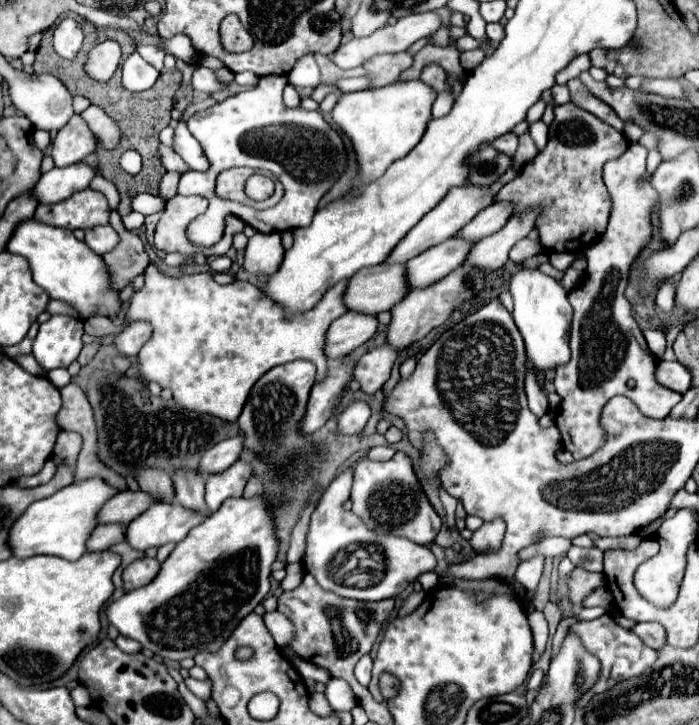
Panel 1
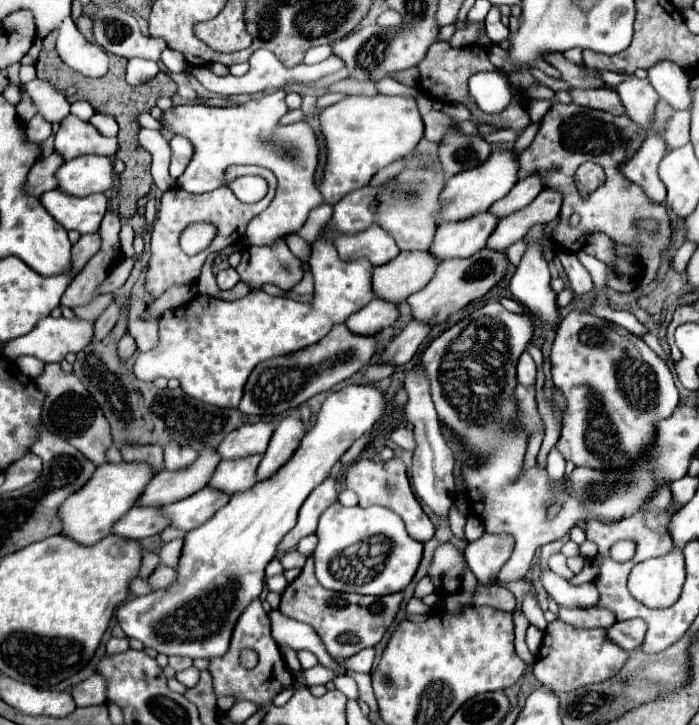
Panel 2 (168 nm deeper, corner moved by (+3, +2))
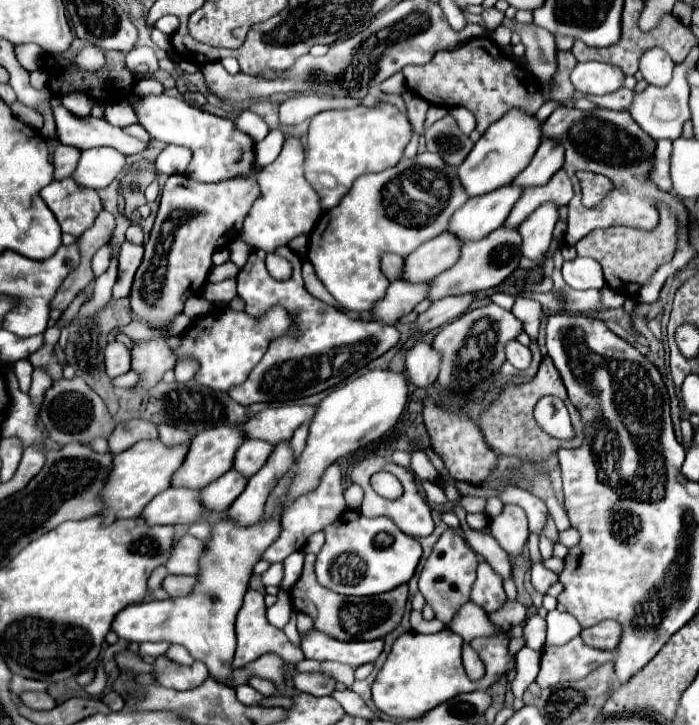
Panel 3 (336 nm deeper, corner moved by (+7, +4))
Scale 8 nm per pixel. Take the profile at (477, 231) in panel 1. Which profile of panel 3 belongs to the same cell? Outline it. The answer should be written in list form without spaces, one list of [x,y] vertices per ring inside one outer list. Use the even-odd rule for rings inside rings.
[[[544,140],[536,150],[530,164],[516,176],[518,186],[542,186],[554,176],[564,164],[564,148],[556,140]]]

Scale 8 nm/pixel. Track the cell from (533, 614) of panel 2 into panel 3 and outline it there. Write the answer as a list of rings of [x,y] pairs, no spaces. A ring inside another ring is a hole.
[[[532,616],[524,626],[524,638],[528,648],[542,652],[544,640],[546,640],[546,620],[540,616]]]

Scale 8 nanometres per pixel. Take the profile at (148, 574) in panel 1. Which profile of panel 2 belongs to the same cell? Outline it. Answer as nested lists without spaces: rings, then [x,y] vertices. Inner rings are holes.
[[[160,564],[160,566],[146,578],[146,582],[148,582],[148,586],[150,586],[152,590],[160,590],[160,588],[168,586],[168,582],[172,582],[174,576],[176,576],[174,568]]]

